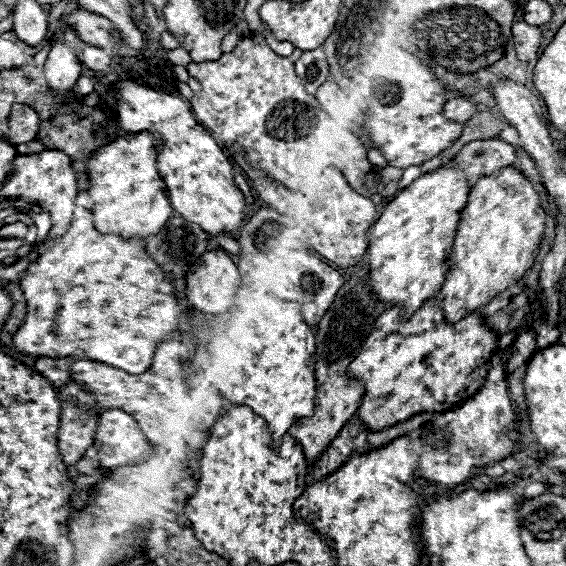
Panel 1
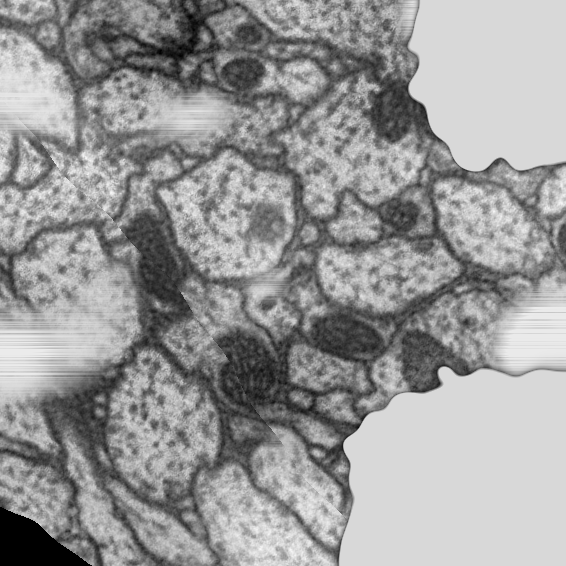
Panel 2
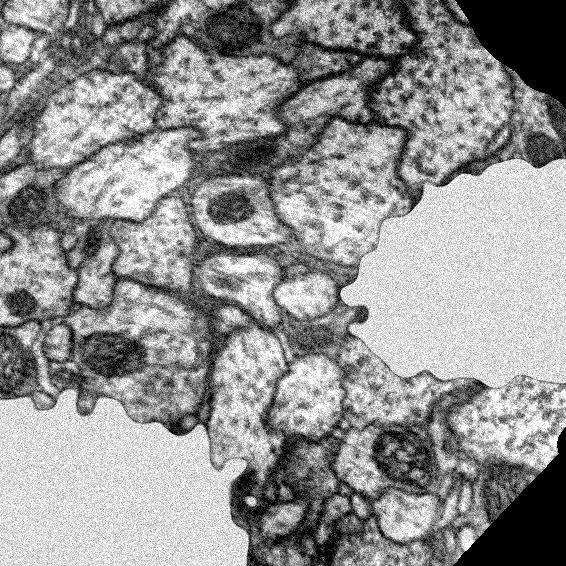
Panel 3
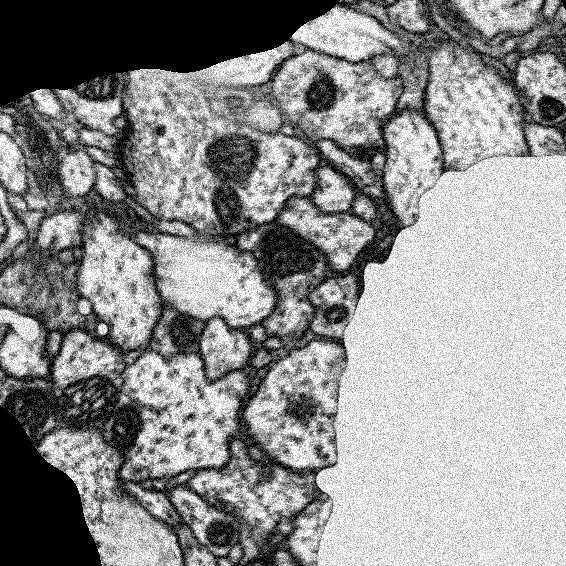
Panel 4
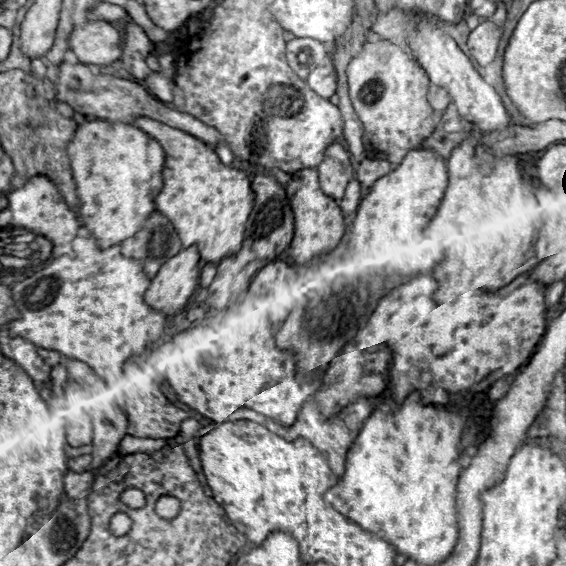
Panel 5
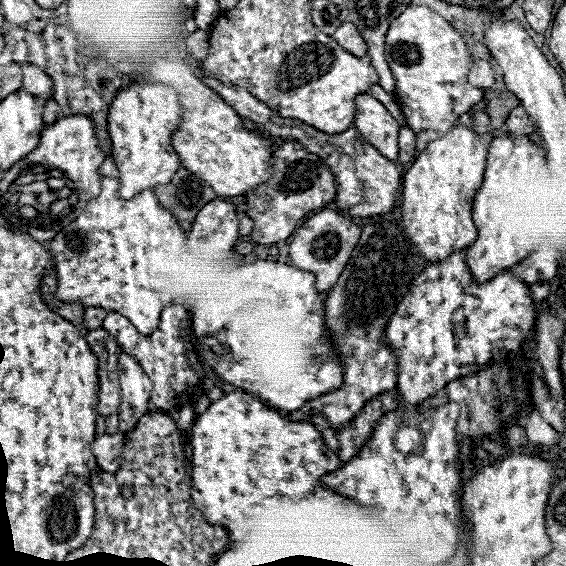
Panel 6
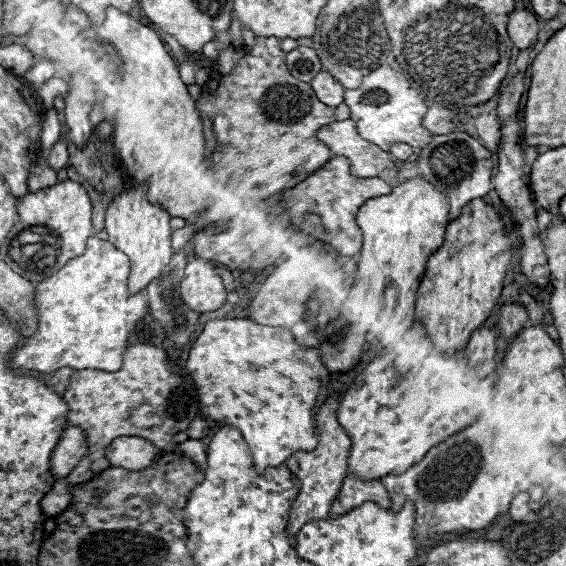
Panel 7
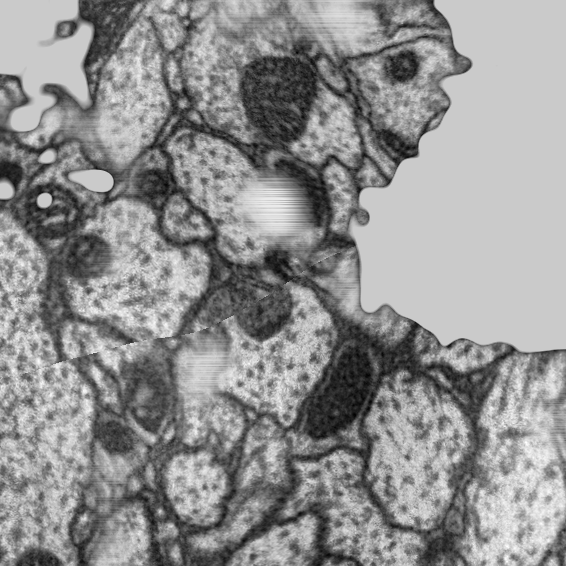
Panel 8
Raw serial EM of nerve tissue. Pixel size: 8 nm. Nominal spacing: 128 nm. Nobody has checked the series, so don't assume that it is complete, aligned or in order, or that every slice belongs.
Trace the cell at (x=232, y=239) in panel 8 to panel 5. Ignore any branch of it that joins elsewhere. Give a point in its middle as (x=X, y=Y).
(x=213, y=203)

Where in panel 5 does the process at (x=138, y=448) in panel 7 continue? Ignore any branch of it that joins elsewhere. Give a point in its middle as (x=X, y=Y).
(x=109, y=419)

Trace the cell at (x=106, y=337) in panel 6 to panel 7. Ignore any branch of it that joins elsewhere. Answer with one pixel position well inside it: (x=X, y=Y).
(x=69, y=453)

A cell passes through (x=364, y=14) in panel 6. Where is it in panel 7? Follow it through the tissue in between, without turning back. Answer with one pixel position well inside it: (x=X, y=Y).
(x=354, y=43)

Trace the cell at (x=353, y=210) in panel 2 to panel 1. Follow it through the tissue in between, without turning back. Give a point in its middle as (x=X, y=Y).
(x=214, y=280)

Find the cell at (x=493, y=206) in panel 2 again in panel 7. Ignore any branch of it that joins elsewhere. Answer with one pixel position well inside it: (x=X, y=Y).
(x=145, y=234)

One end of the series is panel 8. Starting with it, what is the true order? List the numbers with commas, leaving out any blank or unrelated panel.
8, 2, 4, 5, 6, 1, 3, 7

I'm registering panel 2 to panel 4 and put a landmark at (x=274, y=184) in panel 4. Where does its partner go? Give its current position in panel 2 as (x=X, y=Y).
(x=389, y=383)

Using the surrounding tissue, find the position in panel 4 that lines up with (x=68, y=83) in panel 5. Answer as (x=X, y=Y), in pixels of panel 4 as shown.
(x=66, y=225)

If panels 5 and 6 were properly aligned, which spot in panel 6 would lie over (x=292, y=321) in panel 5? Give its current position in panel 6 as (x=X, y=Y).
(x=343, y=279)

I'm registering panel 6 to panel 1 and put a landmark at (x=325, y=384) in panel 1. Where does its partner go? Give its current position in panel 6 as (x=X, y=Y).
(x=344, y=370)

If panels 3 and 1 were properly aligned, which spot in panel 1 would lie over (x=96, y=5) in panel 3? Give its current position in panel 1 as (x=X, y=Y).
(x=558, y=340)

